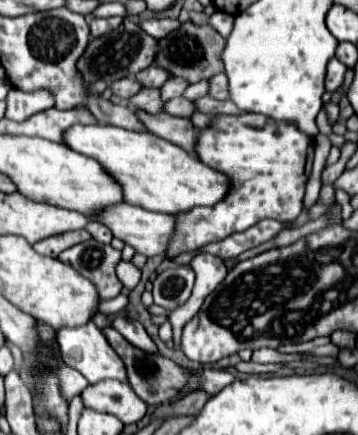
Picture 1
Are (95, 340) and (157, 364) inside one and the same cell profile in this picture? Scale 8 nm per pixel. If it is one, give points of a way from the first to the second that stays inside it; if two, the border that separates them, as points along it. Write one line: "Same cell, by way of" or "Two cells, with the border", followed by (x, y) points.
Two cells, with the border (103, 330), (108, 342), (110, 342), (110, 346), (114, 348), (116, 354), (122, 359), (126, 367), (127, 381)

